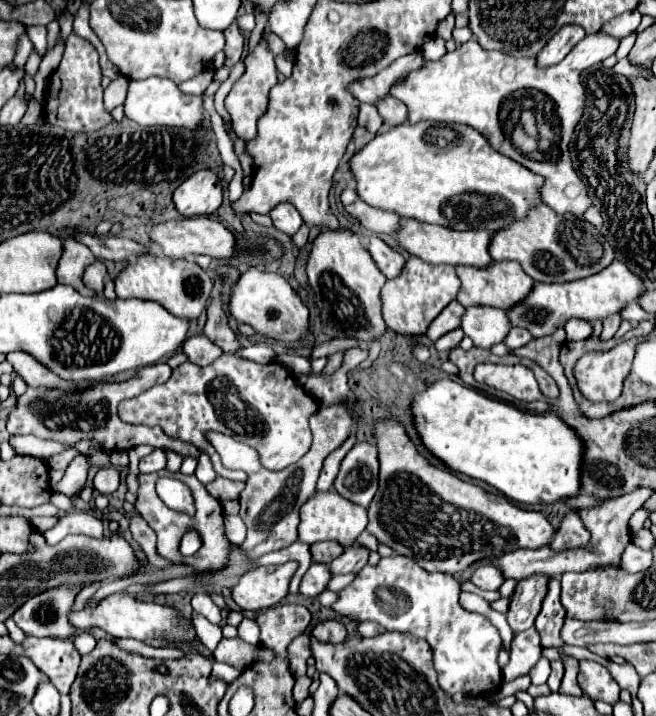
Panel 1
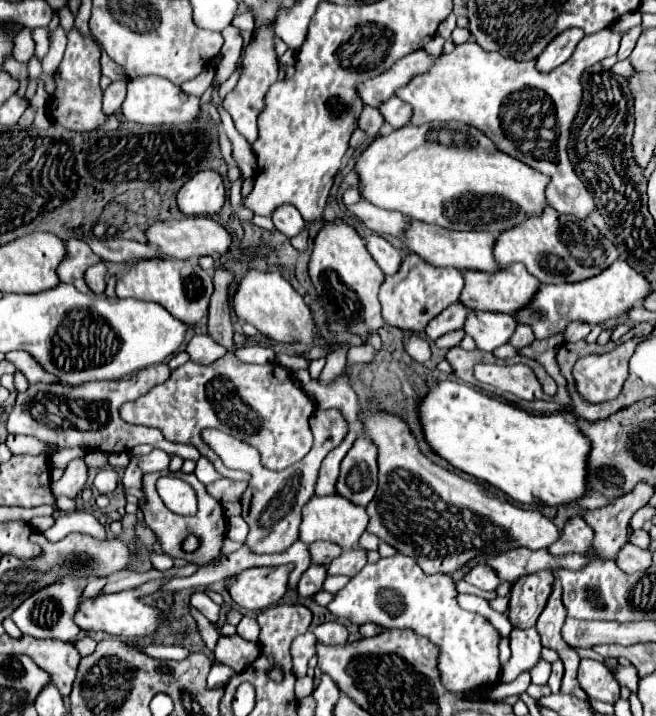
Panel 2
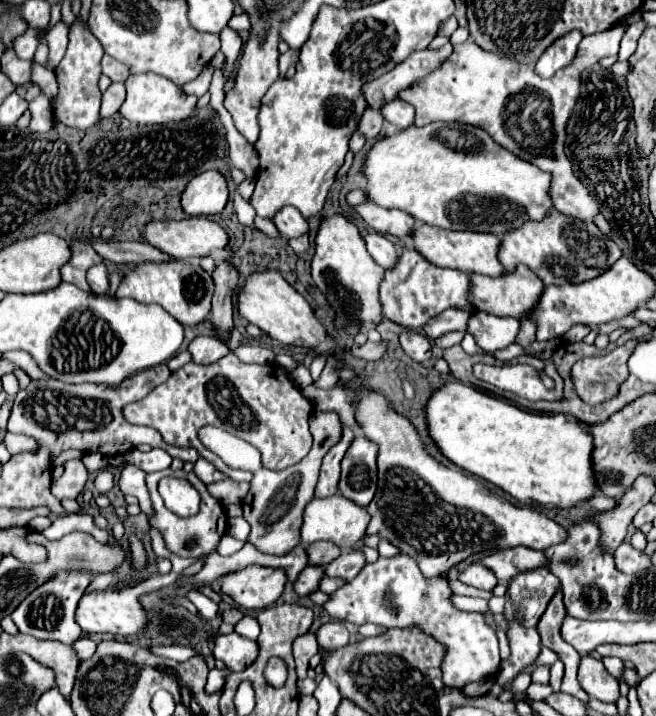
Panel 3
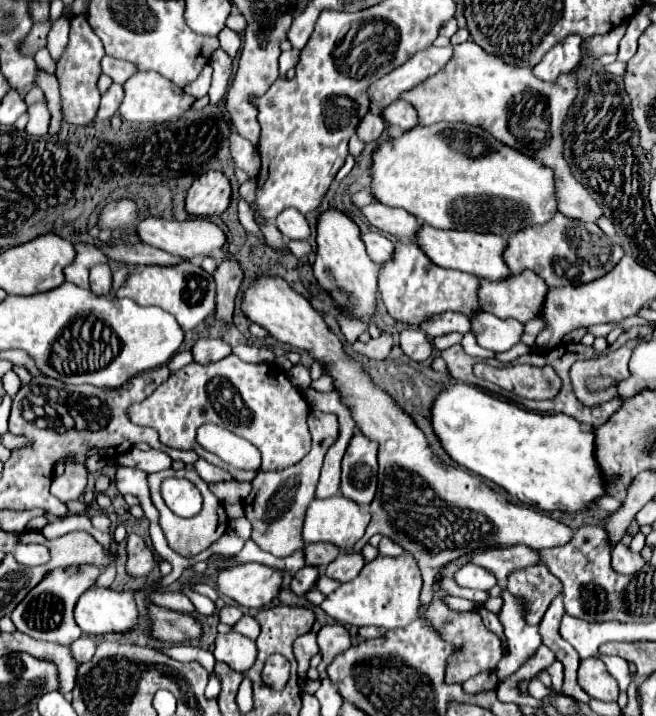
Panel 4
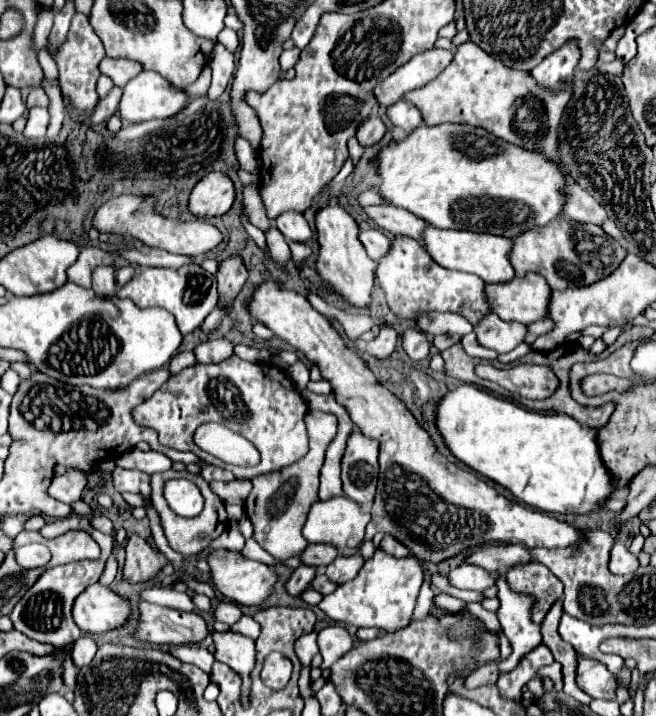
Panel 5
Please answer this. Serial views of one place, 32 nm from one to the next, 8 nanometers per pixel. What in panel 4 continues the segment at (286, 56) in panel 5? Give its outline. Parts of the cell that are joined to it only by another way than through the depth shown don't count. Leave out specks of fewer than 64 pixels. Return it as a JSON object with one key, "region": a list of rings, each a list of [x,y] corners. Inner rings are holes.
{"region":[[[293,48],[281,53],[281,55],[279,56],[280,77],[285,77],[287,71],[290,68],[296,66],[299,60],[299,55],[300,55],[300,51]]]}

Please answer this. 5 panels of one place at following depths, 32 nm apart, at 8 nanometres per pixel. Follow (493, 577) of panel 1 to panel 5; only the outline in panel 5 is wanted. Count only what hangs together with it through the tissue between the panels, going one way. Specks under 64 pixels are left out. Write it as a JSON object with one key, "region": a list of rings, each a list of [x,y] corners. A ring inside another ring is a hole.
{"region":[[[460,564],[456,570],[450,572],[448,578],[456,588],[468,588],[468,590],[480,590],[480,592],[496,584],[490,572],[484,572],[484,568],[472,566],[472,564]]]}

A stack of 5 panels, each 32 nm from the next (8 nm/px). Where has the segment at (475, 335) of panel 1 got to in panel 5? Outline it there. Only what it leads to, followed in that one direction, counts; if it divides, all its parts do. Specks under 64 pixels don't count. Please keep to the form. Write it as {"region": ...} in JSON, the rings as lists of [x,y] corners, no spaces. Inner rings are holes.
{"region":[[[488,314],[484,316],[484,320],[480,320],[480,324],[474,326],[474,332],[482,346],[492,348],[496,352],[510,352],[524,340],[526,326],[516,322],[504,322],[496,314]]]}

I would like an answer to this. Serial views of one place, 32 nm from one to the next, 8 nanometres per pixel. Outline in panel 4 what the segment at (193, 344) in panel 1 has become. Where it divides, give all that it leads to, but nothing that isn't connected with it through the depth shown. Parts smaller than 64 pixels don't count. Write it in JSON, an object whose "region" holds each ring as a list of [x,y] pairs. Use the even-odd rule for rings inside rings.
{"region":[[[198,338],[192,346],[192,356],[194,362],[198,364],[210,364],[210,362],[218,362],[222,358],[226,358],[232,352],[232,348],[220,340],[220,338]]]}

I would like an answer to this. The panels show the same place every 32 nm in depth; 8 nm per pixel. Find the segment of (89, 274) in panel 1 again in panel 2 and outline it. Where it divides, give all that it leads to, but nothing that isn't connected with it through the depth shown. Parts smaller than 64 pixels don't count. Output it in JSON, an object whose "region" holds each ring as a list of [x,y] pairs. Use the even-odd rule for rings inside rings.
{"region":[[[98,262],[98,264],[94,264],[92,268],[88,268],[84,280],[86,280],[88,288],[90,288],[94,294],[102,294],[102,292],[104,292],[104,288],[106,288],[104,276],[106,276],[106,266],[104,266],[104,262]]]}

